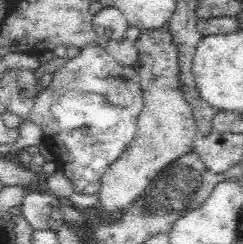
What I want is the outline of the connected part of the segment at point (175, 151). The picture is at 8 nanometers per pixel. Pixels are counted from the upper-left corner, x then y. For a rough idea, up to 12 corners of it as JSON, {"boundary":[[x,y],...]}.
{"boundary":[[170,24],[140,31],[144,106],[107,168],[100,210],[122,212],[199,137]]}

